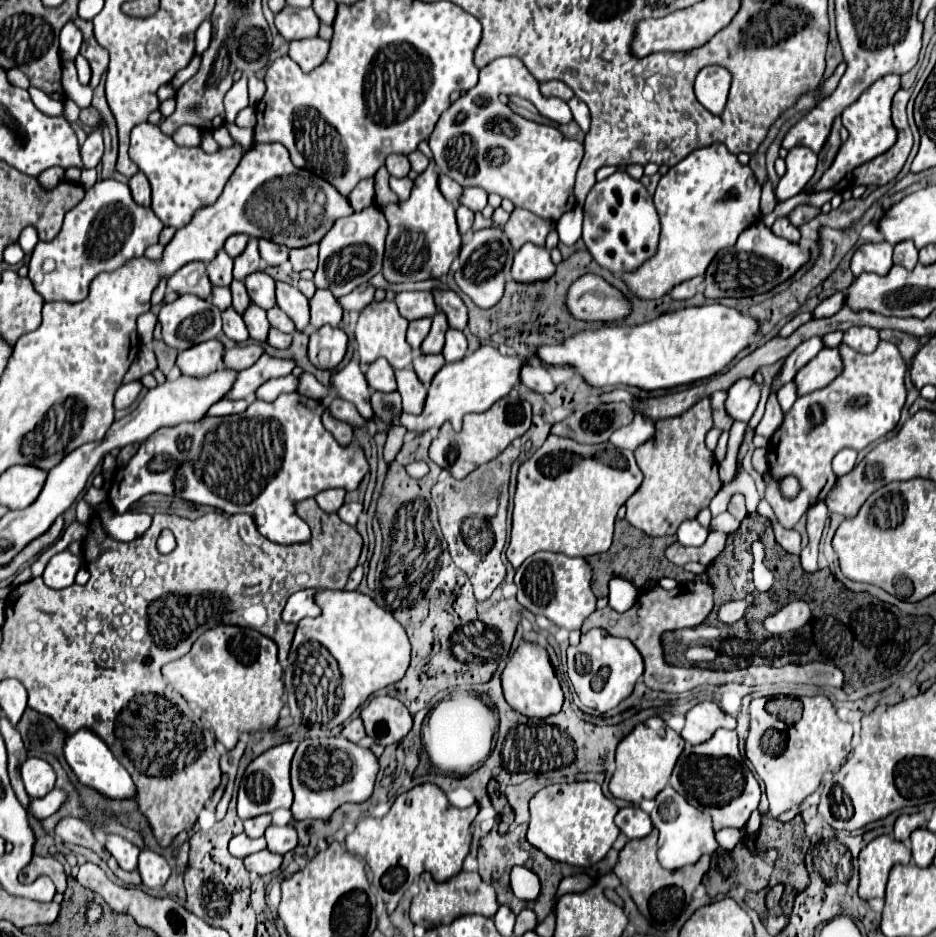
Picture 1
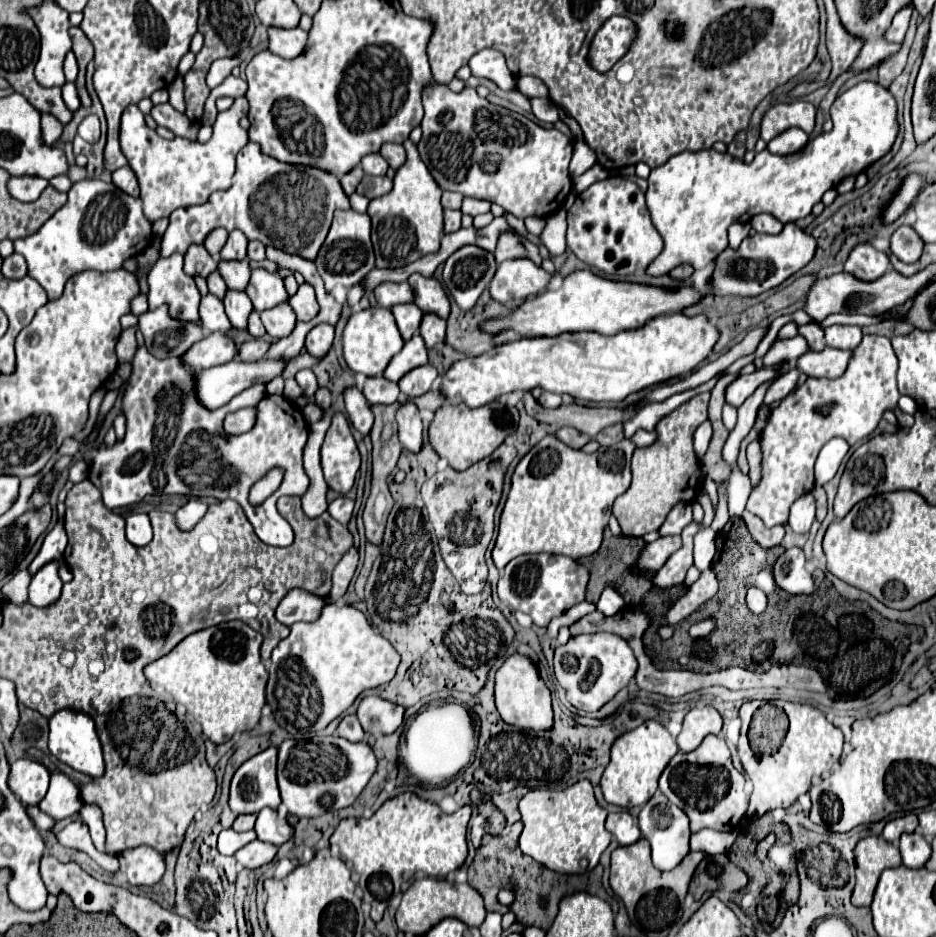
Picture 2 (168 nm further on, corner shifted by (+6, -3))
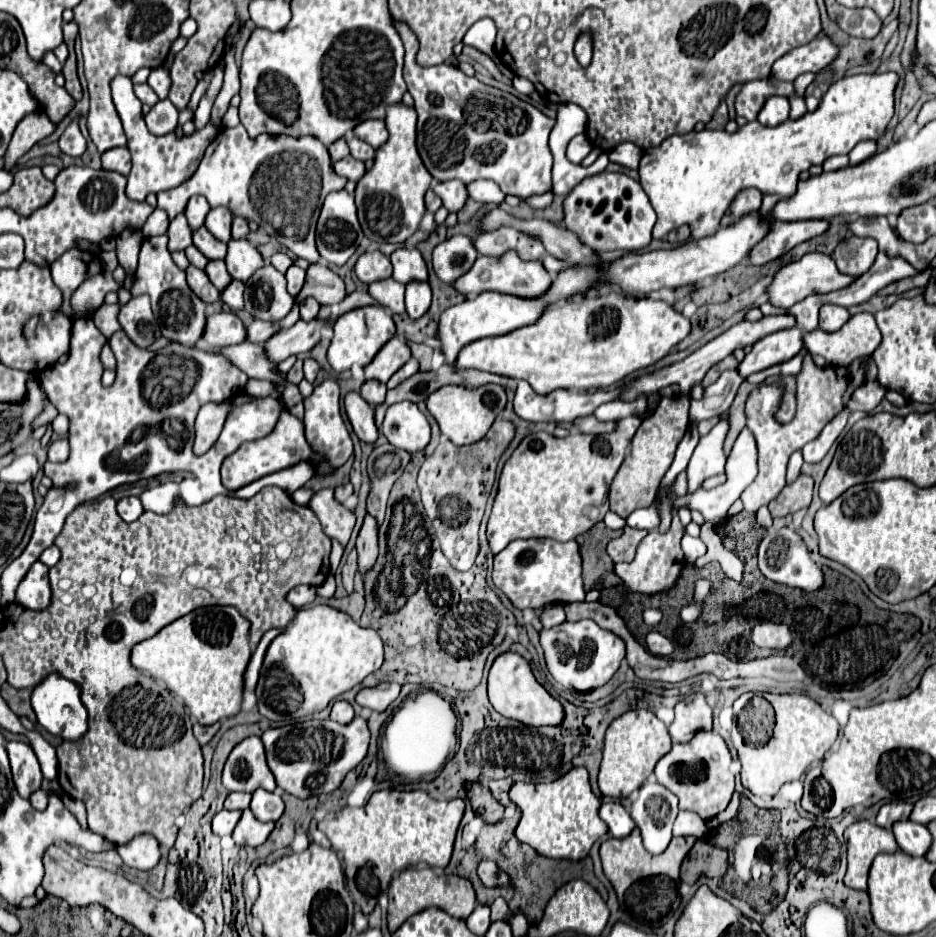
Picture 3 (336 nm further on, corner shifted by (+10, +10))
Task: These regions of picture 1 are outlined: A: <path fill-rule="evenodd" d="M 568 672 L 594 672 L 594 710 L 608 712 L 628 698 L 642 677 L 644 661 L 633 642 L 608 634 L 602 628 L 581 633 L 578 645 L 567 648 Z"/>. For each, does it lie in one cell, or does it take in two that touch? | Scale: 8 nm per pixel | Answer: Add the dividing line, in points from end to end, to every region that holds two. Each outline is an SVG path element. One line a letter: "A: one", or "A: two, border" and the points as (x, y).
A: one

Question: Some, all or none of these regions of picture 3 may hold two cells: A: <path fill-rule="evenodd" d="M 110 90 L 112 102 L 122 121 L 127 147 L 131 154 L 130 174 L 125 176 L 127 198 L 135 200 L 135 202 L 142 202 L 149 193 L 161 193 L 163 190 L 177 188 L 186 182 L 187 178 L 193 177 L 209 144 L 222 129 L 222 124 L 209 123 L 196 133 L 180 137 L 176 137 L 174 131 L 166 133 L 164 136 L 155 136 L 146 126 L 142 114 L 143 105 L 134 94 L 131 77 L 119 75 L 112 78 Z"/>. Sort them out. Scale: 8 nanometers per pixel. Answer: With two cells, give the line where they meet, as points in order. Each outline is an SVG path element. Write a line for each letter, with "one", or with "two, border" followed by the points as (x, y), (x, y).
A: one

